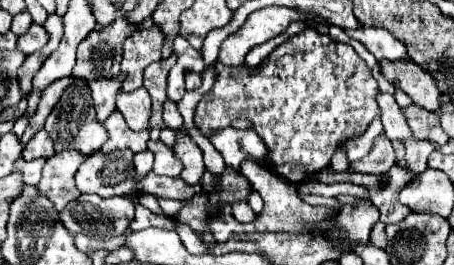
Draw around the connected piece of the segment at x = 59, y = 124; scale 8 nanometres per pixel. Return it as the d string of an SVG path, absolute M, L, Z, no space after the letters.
M73 79L71 87L61 95L59 103L53 107L51 115L47 117L45 129L49 131L51 139L55 141L57 153L63 149L75 149L75 151L81 151L85 155L91 155L91 153L101 149L101 145L107 141L107 131L95 117L91 91L87 91L87 81Z

